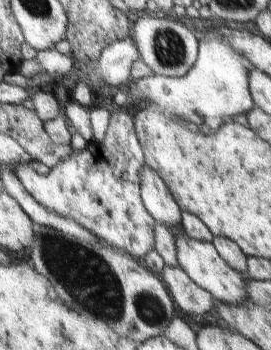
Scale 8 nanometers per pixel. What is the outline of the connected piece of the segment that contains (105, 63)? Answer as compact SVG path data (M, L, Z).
M130 37L129 39L122 39L109 45L98 63L89 66L88 71L93 68L91 73L88 73L88 81L93 93L98 93L95 85L105 85L105 87L113 87L113 89L120 89L128 87L132 80L131 67L135 61L142 61L141 51L137 47L137 41Z

